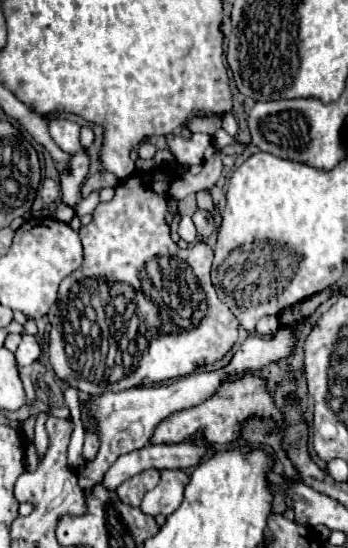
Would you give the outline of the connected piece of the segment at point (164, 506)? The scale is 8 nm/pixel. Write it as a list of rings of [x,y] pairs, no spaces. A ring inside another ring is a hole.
[[[161,471],[161,481],[155,489],[147,491],[139,509],[145,515],[171,515],[183,499],[183,489],[189,483],[189,477],[183,471]]]

